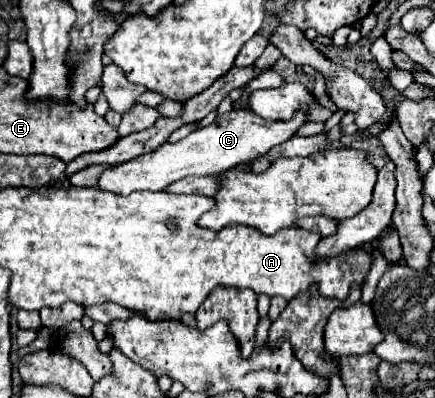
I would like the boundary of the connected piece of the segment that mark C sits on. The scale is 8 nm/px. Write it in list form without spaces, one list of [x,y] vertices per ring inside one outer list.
[[[304,108],[300,112],[296,112],[296,116],[288,122],[272,122],[272,120],[264,120],[248,110],[238,110],[238,112],[232,110],[224,116],[218,116],[210,126],[190,132],[186,138],[182,138],[176,144],[164,142],[154,152],[142,154],[142,156],[132,158],[124,164],[104,170],[98,178],[98,188],[128,196],[132,192],[142,192],[142,190],[152,190],[152,192],[164,190],[168,184],[182,180],[186,176],[220,174],[224,170],[234,168],[240,162],[250,162],[250,160],[266,154],[272,146],[278,146],[284,140],[288,140],[304,122],[306,122]]]

